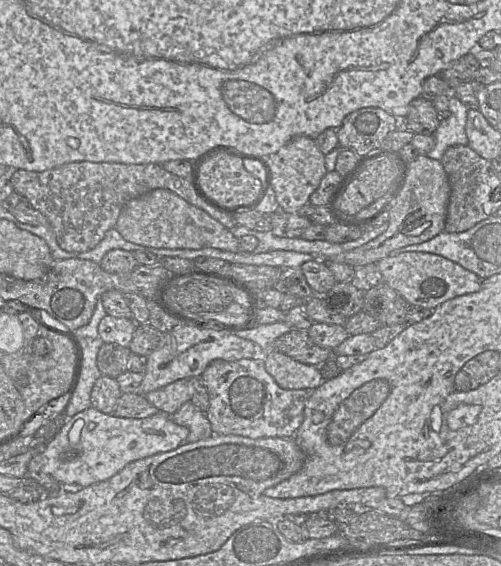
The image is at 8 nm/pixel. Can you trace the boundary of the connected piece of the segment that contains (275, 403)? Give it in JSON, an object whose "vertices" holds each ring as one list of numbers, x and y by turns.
{"vertices":[[262,355,237,361,215,360,200,376,209,395,209,407,206,416,215,435,240,435,252,439,291,438,304,418,304,407,312,390,283,389,266,371]]}

